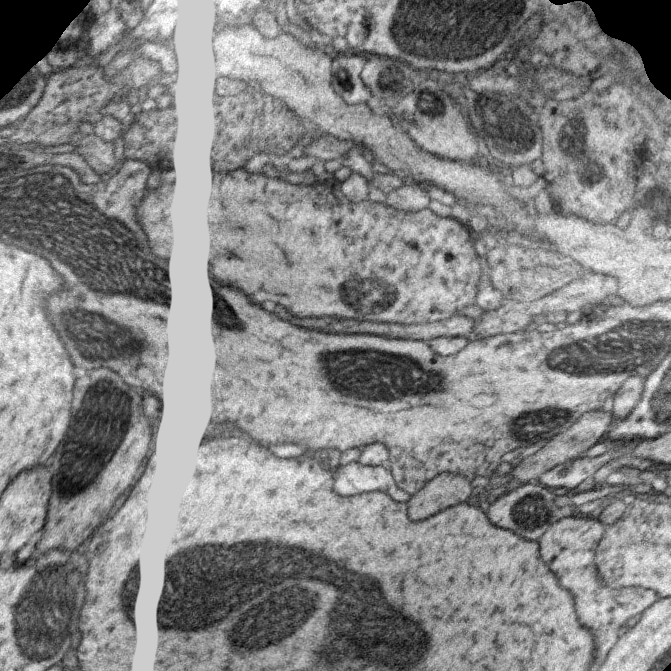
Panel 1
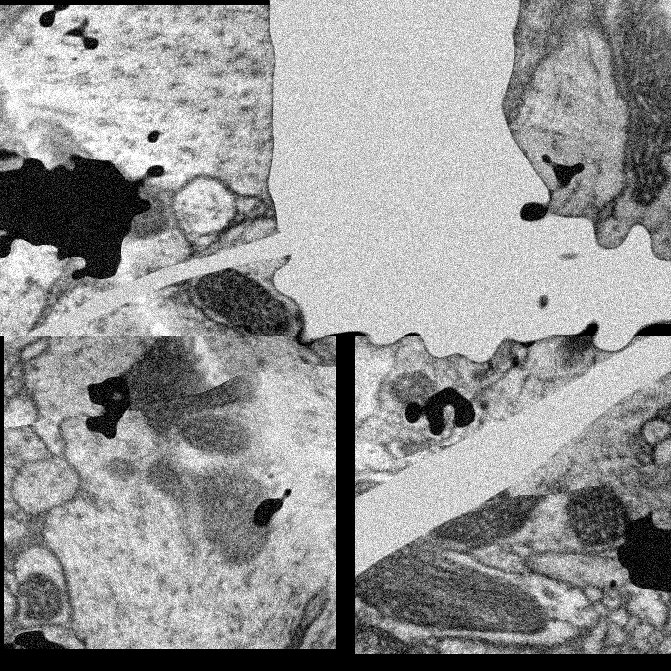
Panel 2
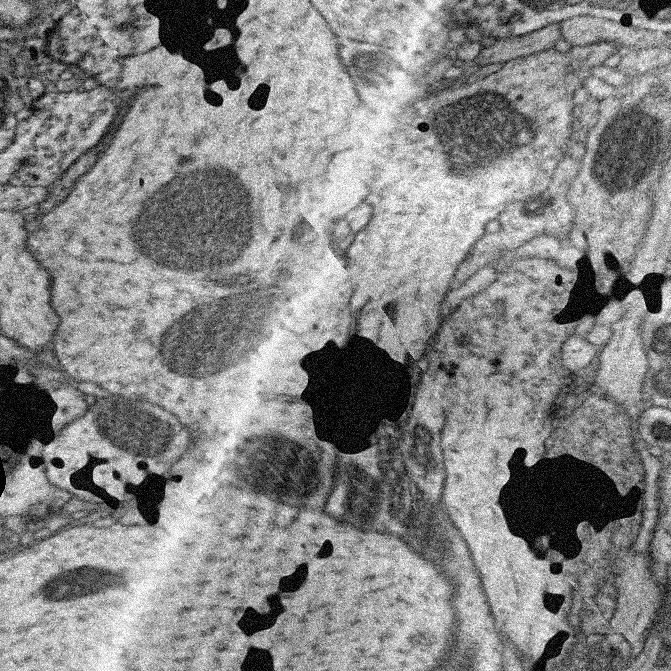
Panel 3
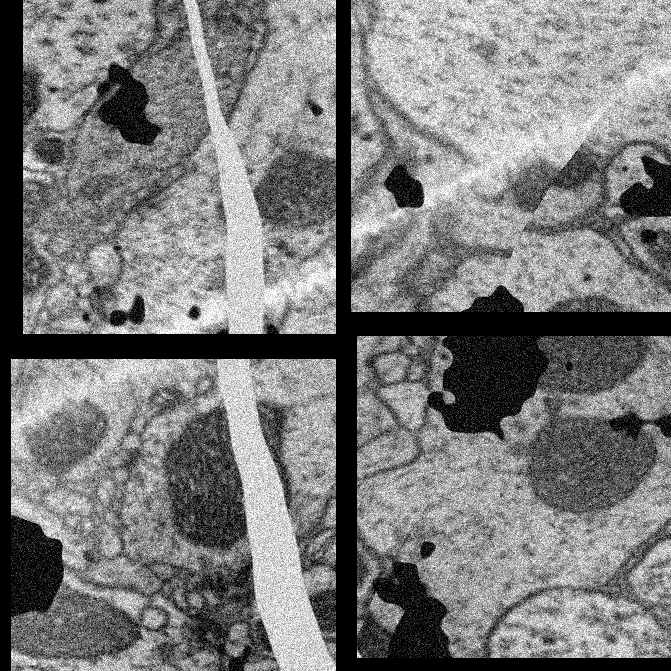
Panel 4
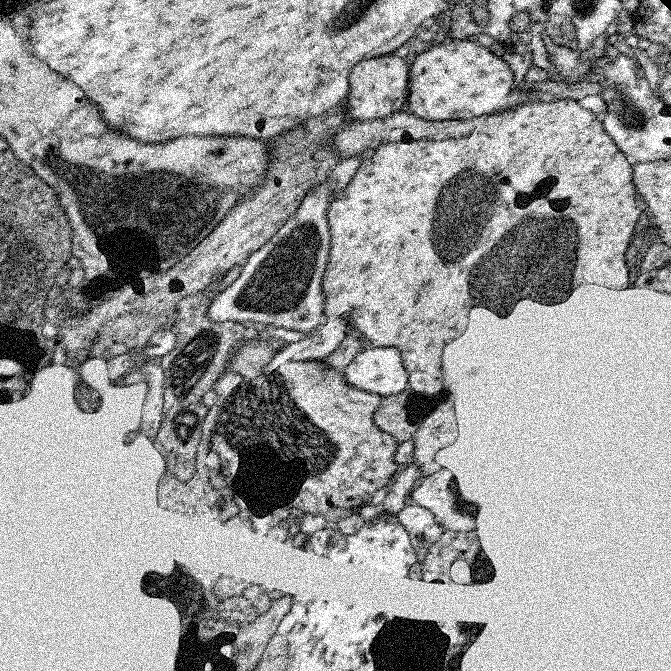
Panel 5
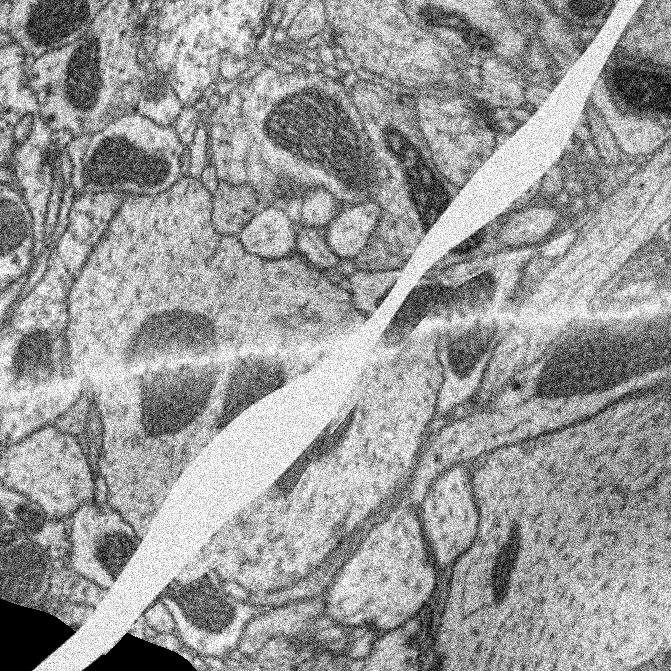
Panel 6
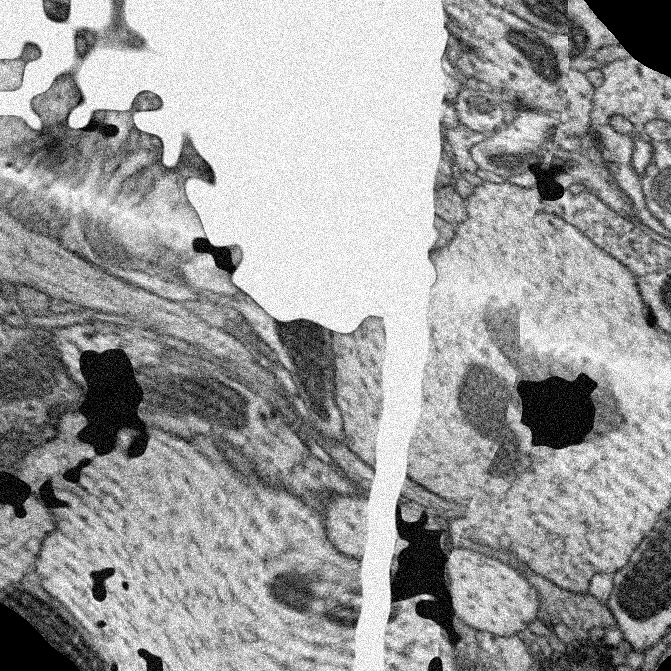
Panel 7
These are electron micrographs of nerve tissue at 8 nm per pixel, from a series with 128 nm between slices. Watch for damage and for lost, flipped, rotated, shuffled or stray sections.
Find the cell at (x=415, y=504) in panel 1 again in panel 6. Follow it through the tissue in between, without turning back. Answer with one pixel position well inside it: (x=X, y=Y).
(x=231, y=209)

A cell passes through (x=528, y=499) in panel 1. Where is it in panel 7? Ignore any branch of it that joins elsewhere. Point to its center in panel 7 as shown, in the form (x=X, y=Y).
(x=533, y=139)

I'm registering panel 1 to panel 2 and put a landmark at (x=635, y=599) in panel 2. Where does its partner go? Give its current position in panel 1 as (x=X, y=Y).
(x=575, y=465)

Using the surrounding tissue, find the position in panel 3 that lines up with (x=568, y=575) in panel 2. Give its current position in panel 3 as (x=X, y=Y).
(x=504, y=41)

